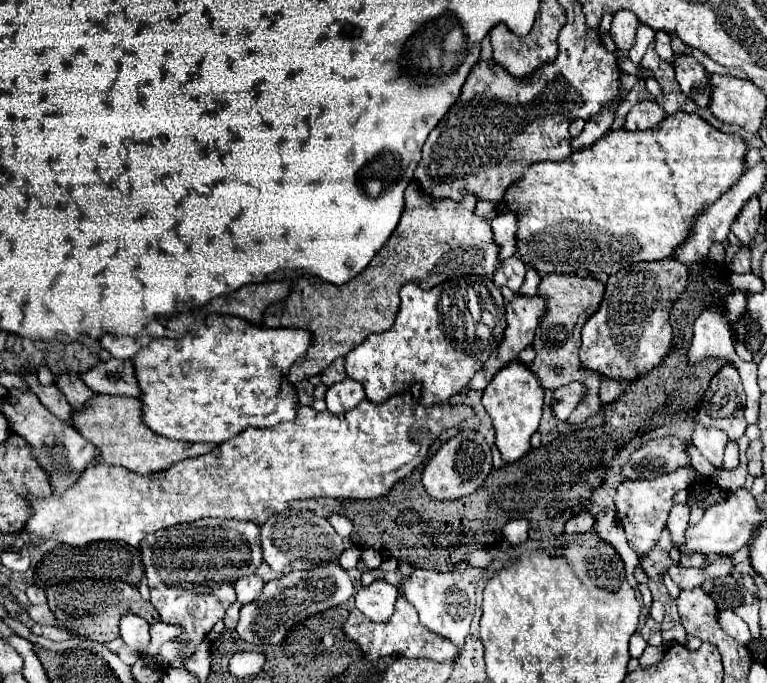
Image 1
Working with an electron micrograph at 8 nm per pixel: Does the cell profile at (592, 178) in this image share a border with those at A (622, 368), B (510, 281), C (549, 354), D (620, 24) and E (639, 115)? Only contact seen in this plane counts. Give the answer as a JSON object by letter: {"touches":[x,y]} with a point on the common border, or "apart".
{"A":{"touches":[638,262]},"B":{"touches":[521,259]},"C":{"touches":[559,272]},"D":"apart","E":{"touches":[645,129]}}

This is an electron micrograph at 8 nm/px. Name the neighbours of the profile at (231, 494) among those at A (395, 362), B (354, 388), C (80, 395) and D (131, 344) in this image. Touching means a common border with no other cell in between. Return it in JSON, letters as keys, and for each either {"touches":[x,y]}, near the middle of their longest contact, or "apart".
{"A":{"touches":[385,399]},"B":{"touches":[346,410]},"C":"apart","D":"apart"}

